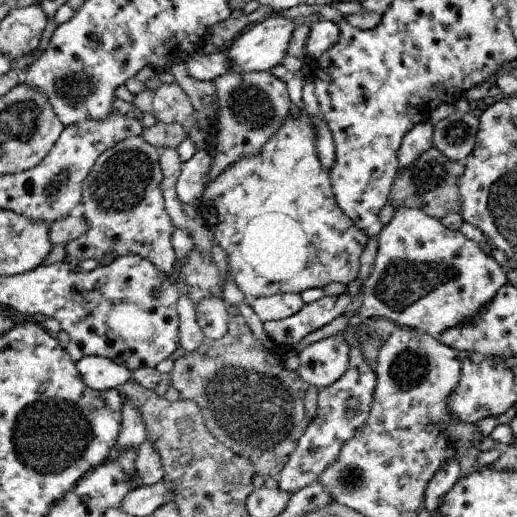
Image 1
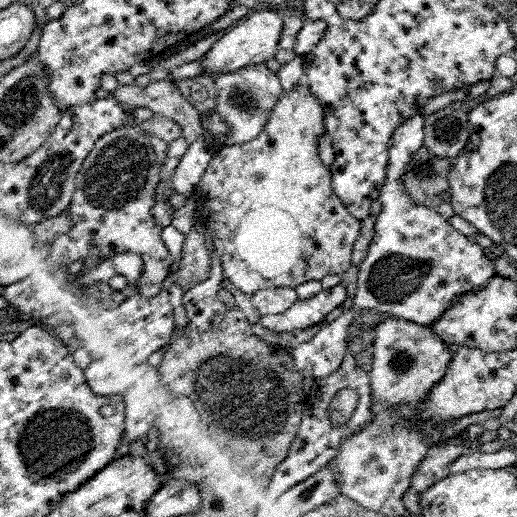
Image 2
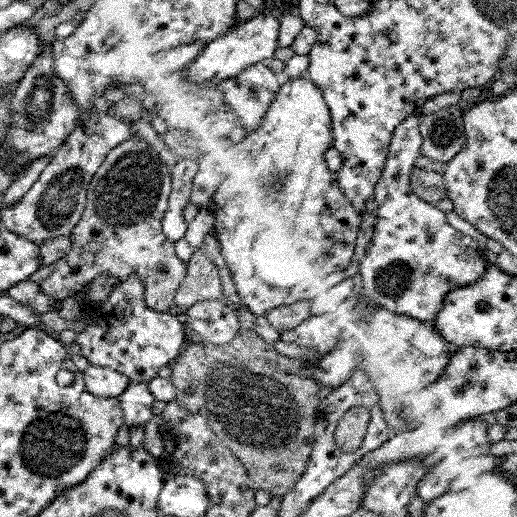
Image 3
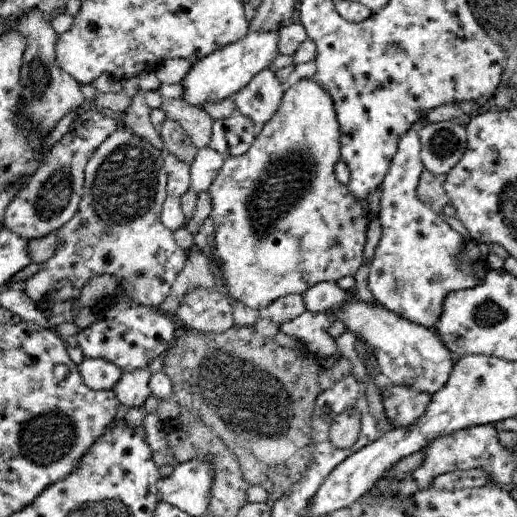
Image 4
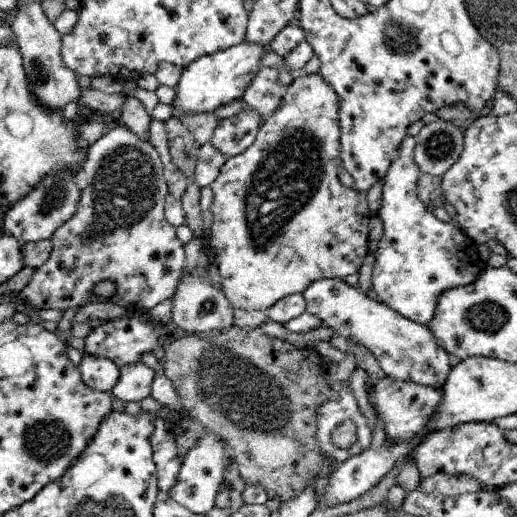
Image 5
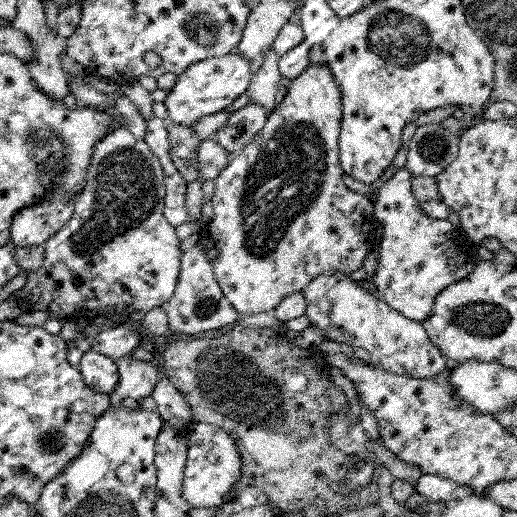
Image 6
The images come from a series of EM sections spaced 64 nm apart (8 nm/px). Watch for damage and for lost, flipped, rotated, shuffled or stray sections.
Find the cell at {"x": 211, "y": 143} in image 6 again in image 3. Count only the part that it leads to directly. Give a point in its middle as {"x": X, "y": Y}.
{"x": 214, "y": 170}

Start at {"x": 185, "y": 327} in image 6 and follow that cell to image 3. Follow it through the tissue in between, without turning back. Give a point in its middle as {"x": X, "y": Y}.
{"x": 213, "y": 321}

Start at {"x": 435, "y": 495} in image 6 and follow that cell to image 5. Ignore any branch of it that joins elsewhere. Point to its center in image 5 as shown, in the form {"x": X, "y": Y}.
{"x": 441, "y": 485}

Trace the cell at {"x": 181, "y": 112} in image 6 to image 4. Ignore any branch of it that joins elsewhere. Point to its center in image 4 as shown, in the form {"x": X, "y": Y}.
{"x": 220, "y": 76}

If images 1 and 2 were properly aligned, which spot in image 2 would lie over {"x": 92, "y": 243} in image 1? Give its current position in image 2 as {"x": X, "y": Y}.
{"x": 86, "y": 236}

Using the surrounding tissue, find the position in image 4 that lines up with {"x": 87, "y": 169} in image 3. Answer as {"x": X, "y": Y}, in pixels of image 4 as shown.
{"x": 82, "y": 161}

